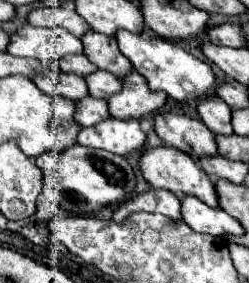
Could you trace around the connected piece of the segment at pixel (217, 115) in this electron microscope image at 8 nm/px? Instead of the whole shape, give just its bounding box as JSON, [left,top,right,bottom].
[197,97,233,135]

